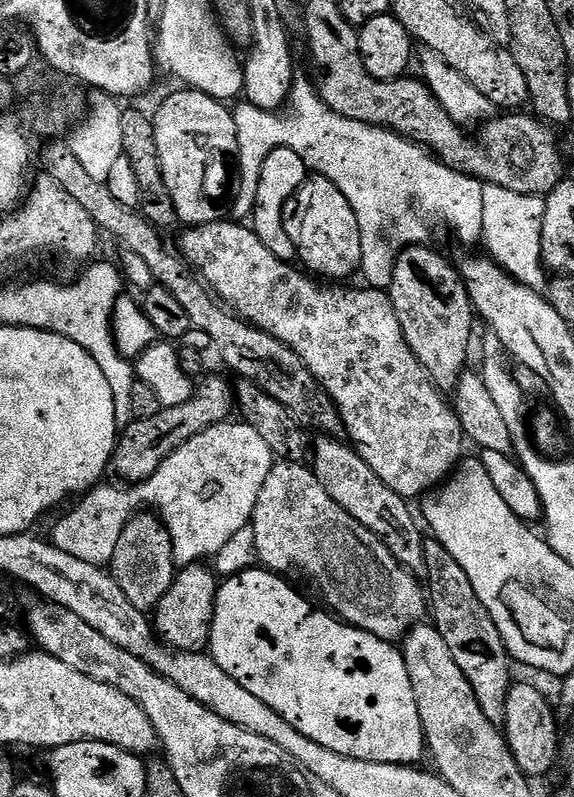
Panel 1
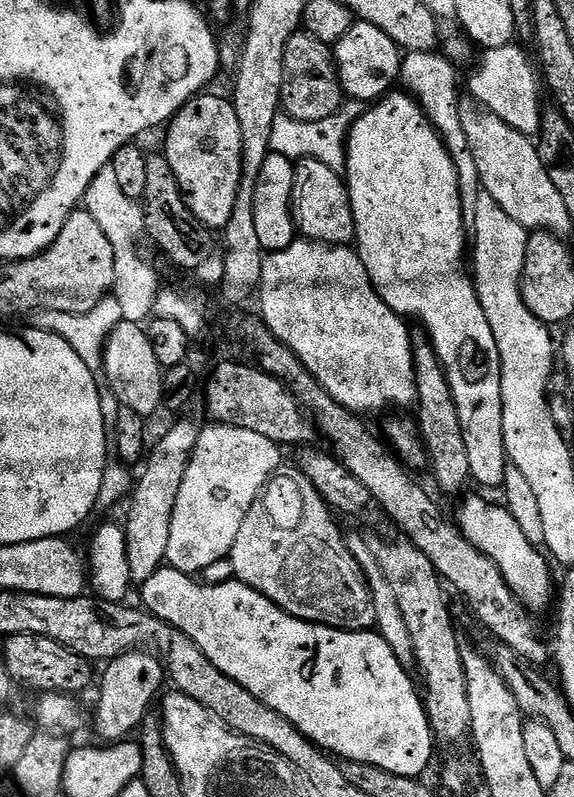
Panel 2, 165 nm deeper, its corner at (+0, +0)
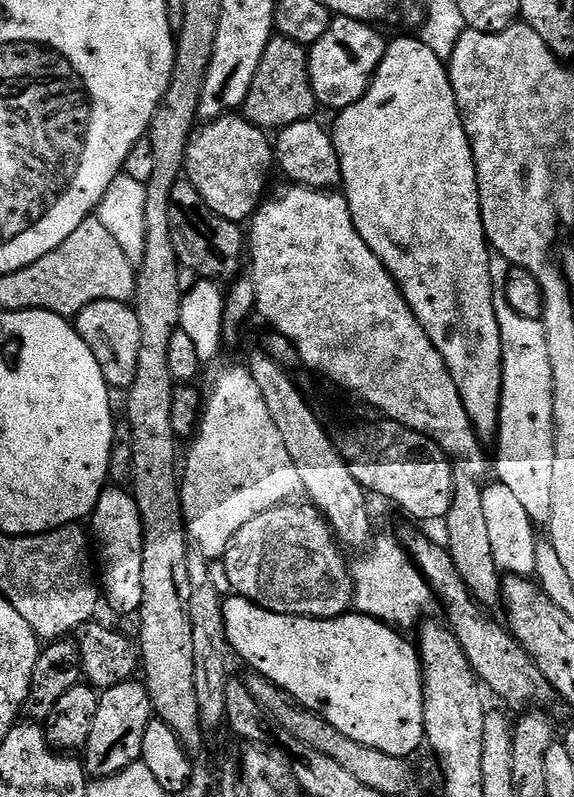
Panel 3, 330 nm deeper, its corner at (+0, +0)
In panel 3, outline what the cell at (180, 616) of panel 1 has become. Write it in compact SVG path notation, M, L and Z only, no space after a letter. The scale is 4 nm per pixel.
M130 679L113 688L103 689L100 692L98 714L90 730L88 747L82 752L85 773L92 780L105 780L107 776L118 774L137 763L142 757L144 735L153 718L150 694L143 683Z

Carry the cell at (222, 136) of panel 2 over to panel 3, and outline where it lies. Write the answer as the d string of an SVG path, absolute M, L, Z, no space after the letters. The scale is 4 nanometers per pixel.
M240 114L222 115L216 120L201 123L193 131L184 159L184 172L194 190L198 190L202 202L206 202L206 206L210 206L216 216L248 222L256 215L256 209L265 199L264 187L268 184L268 171L274 168L274 144L270 136L268 140L268 136L265 129L255 128Z

